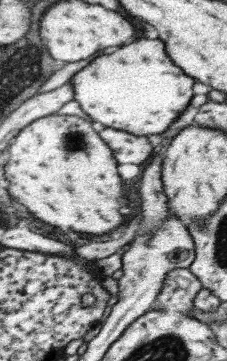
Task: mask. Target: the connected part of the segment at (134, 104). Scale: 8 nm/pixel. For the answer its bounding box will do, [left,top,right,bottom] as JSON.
[70,37,194,137]

